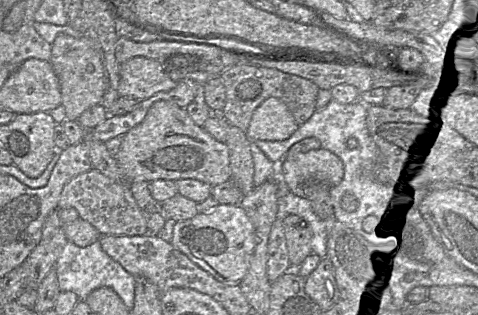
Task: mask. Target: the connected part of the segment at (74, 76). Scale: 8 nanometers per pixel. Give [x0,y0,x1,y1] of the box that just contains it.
[49,34,104,121]

